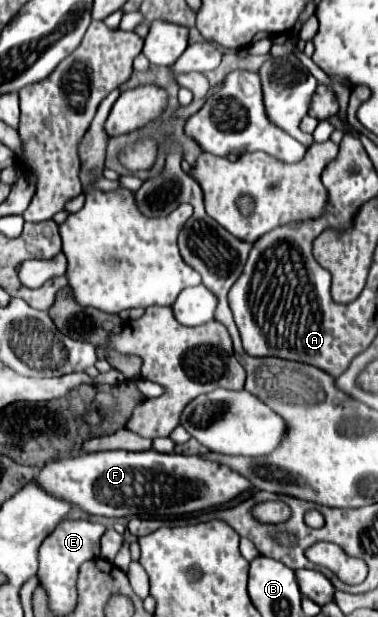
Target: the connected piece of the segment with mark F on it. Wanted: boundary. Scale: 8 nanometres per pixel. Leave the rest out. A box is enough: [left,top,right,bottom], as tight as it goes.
[36,450,252,518]

